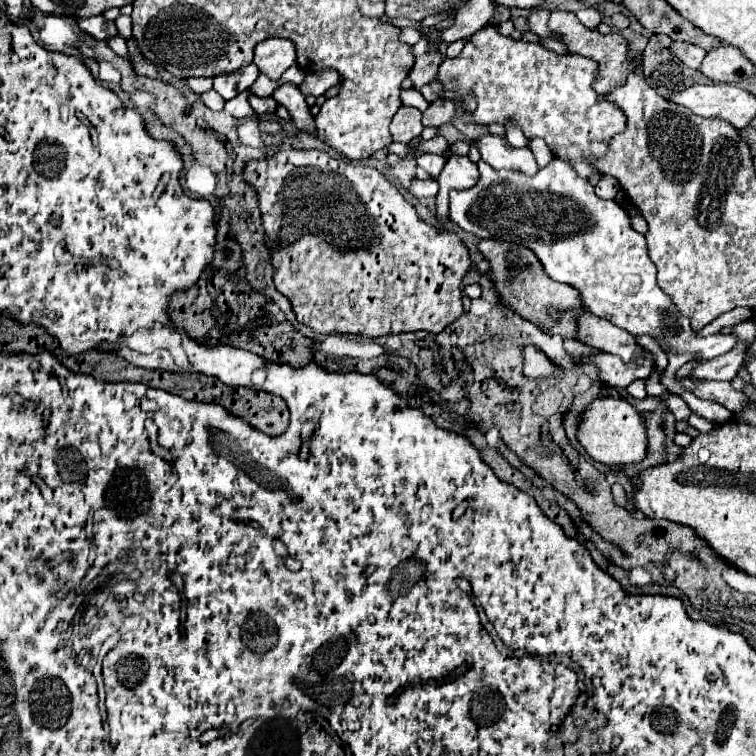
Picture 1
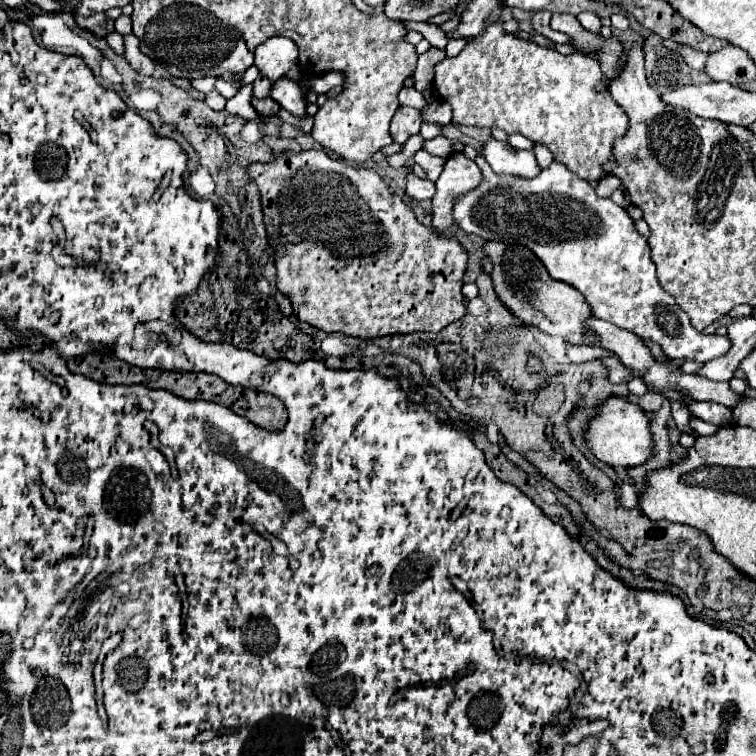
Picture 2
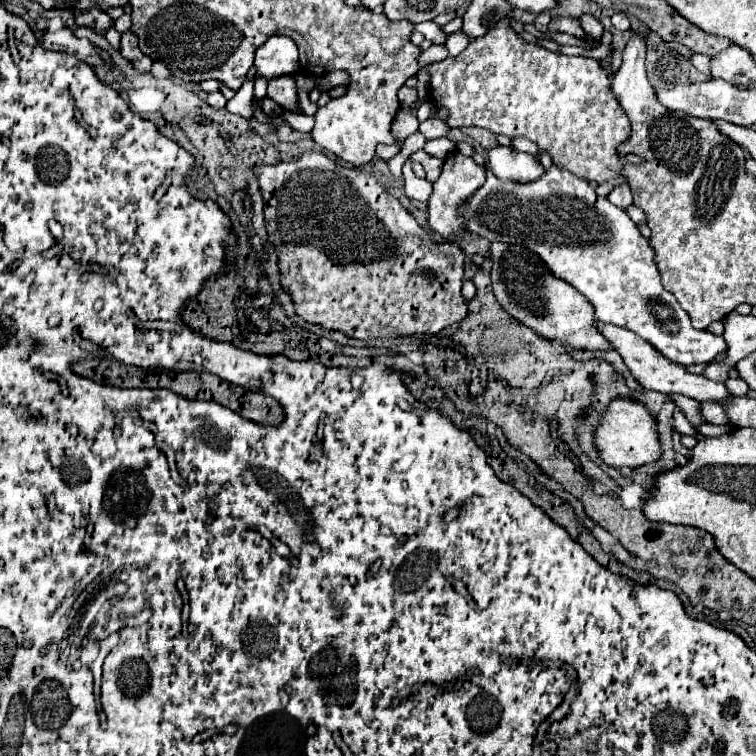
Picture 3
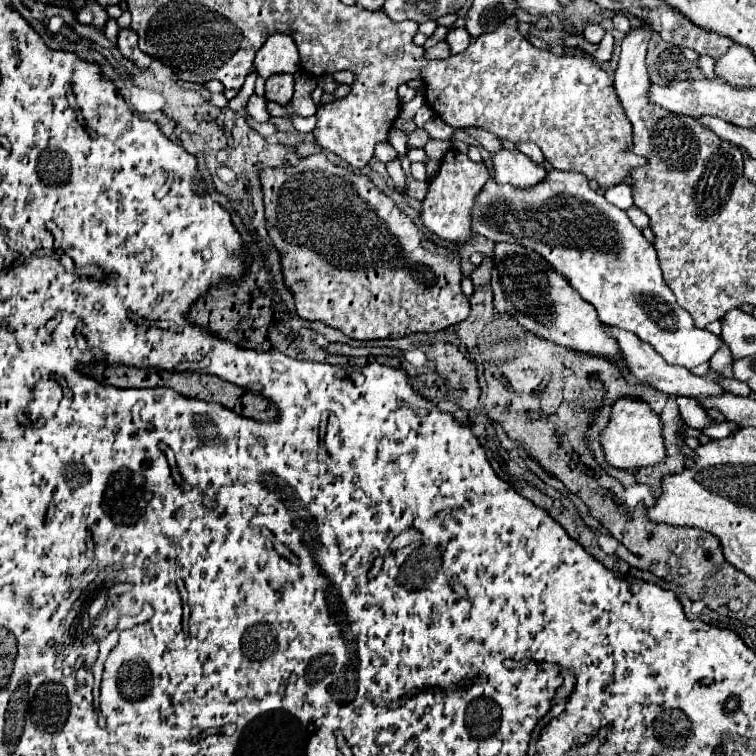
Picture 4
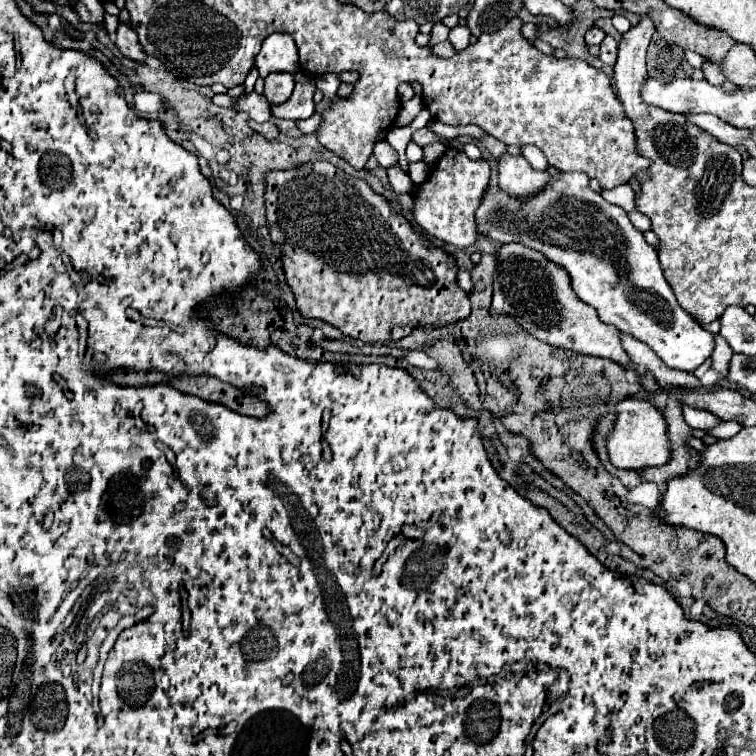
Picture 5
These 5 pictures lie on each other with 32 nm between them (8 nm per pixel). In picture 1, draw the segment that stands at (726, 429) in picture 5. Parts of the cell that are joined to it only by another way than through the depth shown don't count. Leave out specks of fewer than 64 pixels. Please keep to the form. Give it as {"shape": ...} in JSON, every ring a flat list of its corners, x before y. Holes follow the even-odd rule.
{"shape":[[694,412,690,414,688,424,690,424,690,426,694,426,698,432,710,432,710,430,712,430,712,422,708,422,706,418,702,418,702,416,694,414]]}

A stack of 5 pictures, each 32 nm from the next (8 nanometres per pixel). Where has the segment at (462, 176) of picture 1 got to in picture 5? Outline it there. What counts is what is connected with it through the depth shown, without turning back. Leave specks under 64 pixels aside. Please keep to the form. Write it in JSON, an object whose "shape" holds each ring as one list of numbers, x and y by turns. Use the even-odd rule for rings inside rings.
{"shape":[[448,150,434,166,422,184,420,194,414,198,416,222,434,238,448,242,456,248,468,248,476,242,478,232,474,224,474,210,480,206,480,198,490,182,490,166,486,160,470,160,466,154]]}

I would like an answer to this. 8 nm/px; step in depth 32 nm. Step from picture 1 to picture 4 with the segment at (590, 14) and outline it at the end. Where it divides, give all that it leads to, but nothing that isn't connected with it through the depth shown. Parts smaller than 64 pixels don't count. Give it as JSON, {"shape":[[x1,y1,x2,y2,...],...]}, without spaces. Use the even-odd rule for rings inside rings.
{"shape":[[586,22,586,26,584,26,584,36,586,36,588,42,598,44,598,42,604,38,604,28,602,28,600,24,596,24,596,22]]}

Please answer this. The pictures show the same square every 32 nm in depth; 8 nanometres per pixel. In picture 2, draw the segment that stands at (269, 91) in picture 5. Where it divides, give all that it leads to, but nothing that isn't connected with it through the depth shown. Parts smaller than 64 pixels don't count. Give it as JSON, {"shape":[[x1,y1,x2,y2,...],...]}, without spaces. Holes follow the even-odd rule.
{"shape":[[280,78,274,86,272,86,272,92,270,92,270,98,274,98,282,108,286,108,292,116,304,120,308,114,306,114,306,102,304,102,304,96,302,96,302,90,296,82,292,80,286,80,286,78]]}

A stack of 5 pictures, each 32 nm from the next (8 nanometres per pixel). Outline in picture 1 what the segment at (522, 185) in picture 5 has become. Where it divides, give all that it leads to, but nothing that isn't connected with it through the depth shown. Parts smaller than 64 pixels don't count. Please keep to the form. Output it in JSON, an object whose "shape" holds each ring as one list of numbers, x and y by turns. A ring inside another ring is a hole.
{"shape":[[484,134,476,138,476,148,482,154,482,160,488,162,492,168,516,168,520,172,536,174,538,164,528,148,514,148,508,144,504,136,498,134]]}

